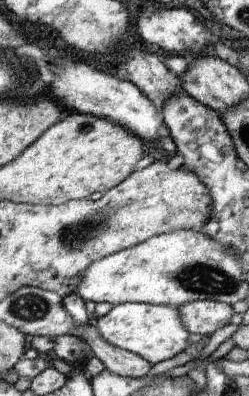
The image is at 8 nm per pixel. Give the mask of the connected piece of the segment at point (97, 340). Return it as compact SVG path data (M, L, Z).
M88 326L87 339L93 354L103 362L106 369L114 374L137 379L148 375L153 366L152 362L132 351L110 344L100 334L97 326Z

